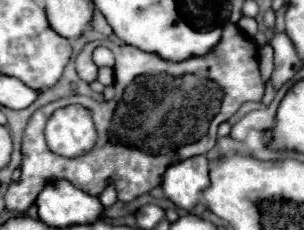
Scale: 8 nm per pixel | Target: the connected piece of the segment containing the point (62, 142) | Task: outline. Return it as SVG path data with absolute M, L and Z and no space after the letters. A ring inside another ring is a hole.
M82 106L58 108L46 124L48 148L66 158L78 158L90 152L96 144L96 128L92 116Z

